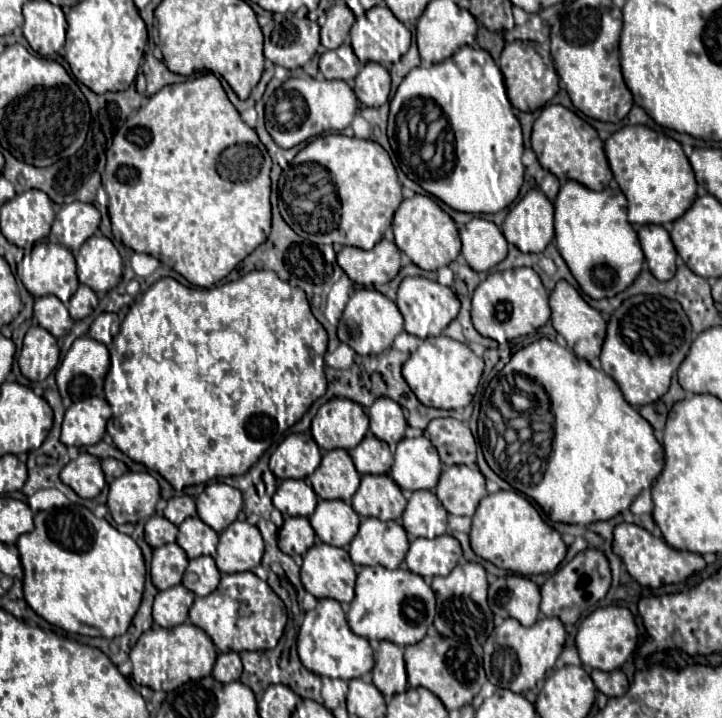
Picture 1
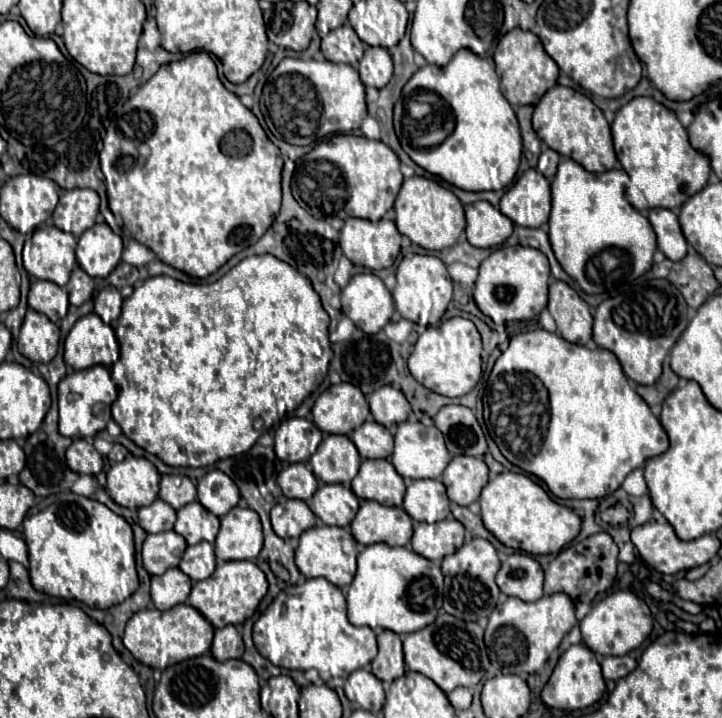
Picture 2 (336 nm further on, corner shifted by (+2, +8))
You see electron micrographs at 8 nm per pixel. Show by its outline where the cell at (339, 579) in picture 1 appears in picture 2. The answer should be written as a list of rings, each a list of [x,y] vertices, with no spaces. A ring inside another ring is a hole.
[[[318,525],[300,535],[300,545],[296,549],[296,567],[300,573],[308,579],[312,577],[324,577],[336,587],[350,585],[356,573],[356,541],[354,537],[342,529],[342,527],[328,527],[328,525]],[[350,543],[350,551],[346,549]],[[346,549],[346,553],[344,553]]]

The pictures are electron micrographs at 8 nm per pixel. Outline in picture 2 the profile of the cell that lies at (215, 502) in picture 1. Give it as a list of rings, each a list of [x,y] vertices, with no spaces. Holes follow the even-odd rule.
[[[208,471],[198,481],[198,501],[216,517],[224,517],[240,501],[236,483],[222,471]]]

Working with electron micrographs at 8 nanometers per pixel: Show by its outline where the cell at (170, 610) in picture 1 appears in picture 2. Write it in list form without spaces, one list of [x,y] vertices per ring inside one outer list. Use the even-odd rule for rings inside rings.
[[[168,569],[166,573],[152,577],[152,603],[158,611],[172,609],[186,603],[192,589],[192,581],[180,569]]]

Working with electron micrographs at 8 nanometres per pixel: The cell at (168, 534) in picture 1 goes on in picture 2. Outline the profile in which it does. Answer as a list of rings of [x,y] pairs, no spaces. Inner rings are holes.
[[[156,499],[152,505],[138,509],[138,519],[140,519],[140,527],[146,533],[170,531],[176,523],[176,511],[162,499]]]

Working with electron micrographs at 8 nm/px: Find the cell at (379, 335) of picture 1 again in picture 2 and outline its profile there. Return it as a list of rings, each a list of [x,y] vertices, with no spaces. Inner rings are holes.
[[[360,273],[342,289],[342,309],[364,333],[378,333],[394,313],[394,301],[382,279]]]

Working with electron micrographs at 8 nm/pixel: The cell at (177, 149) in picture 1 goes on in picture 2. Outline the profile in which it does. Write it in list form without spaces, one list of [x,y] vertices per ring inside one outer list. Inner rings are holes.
[[[198,51],[192,53],[180,61],[162,65],[158,69],[158,73],[144,83],[138,93],[134,97],[130,97],[124,107],[122,107],[122,115],[116,117],[108,129],[106,129],[106,137],[104,137],[104,147],[100,151],[100,167],[102,173],[106,177],[106,187],[108,187],[108,205],[110,211],[114,215],[120,215],[124,221],[124,227],[128,229],[128,233],[132,235],[132,239],[136,239],[138,243],[150,247],[156,257],[168,265],[172,265],[174,269],[180,269],[182,273],[190,275],[190,277],[208,277],[212,273],[216,273],[232,255],[240,253],[242,249],[254,245],[264,233],[266,229],[272,225],[272,221],[276,219],[278,211],[280,211],[280,199],[282,199],[282,191],[280,191],[280,171],[282,171],[282,157],[278,147],[266,137],[264,129],[260,127],[256,115],[246,109],[240,99],[230,93],[222,81],[218,79],[218,71],[214,61],[210,59],[208,53]],[[140,149],[148,149],[148,155],[140,153]]]

